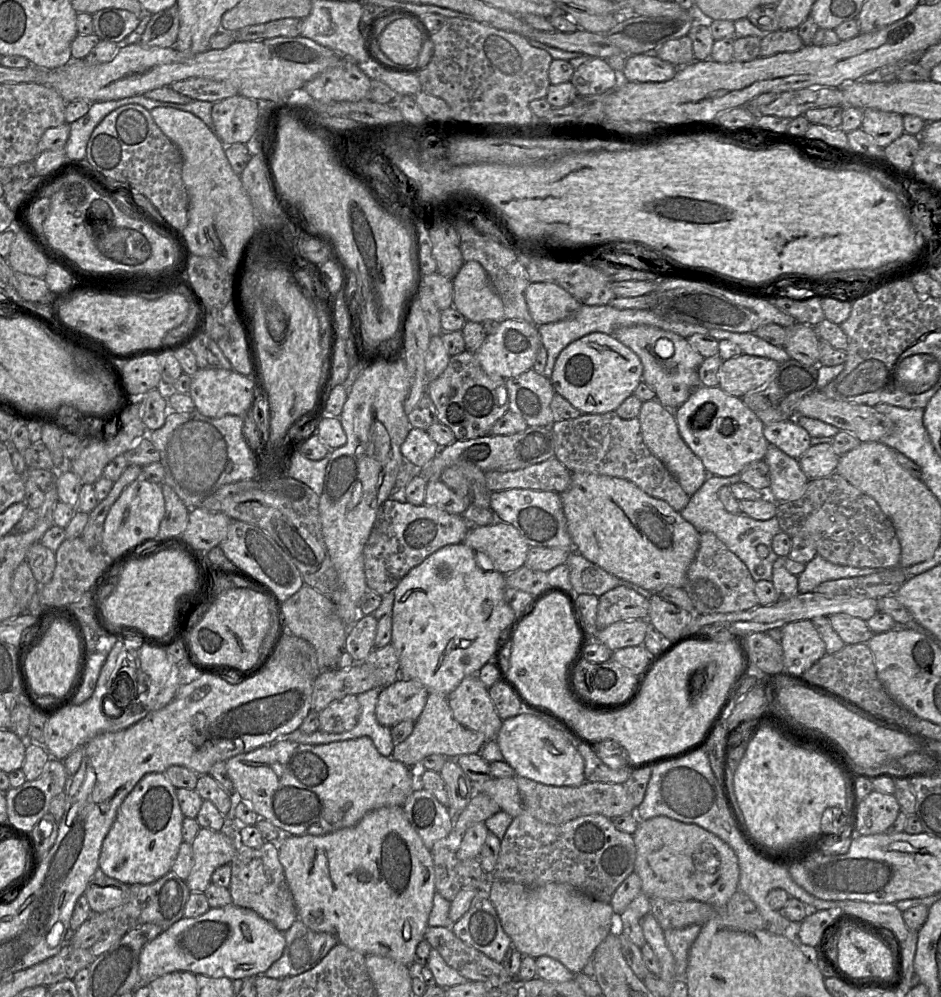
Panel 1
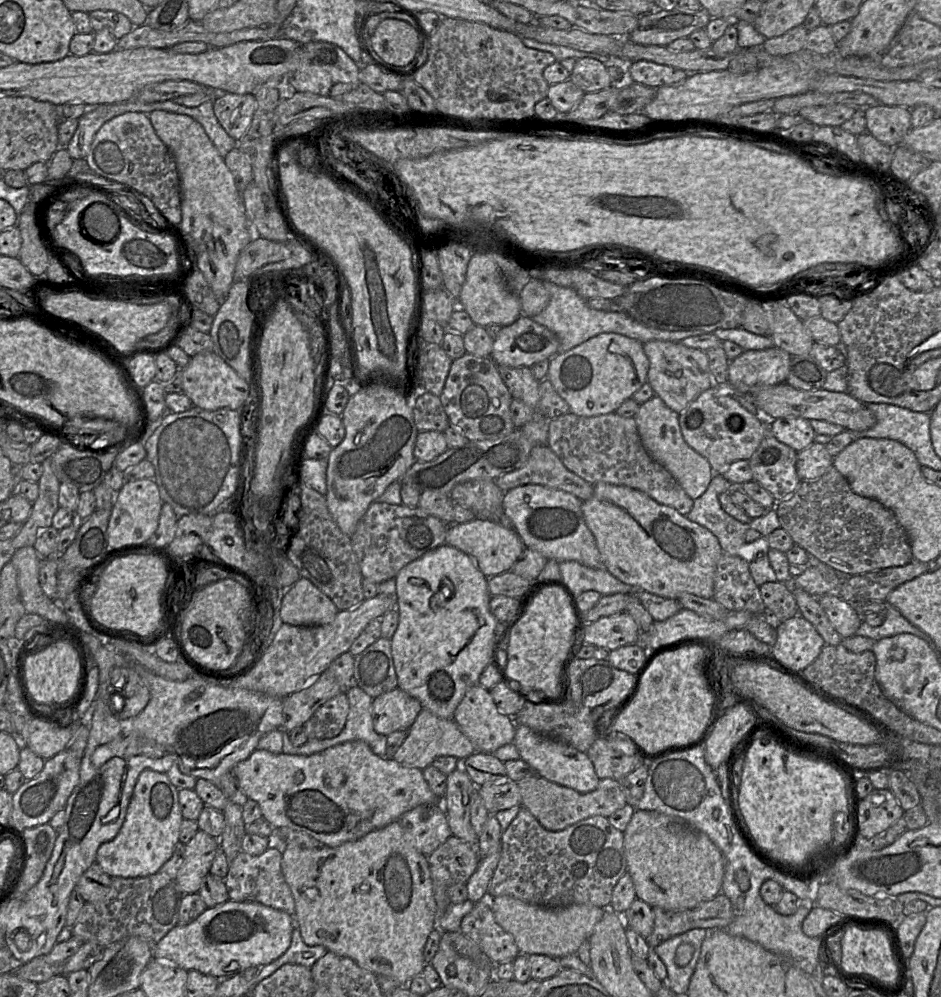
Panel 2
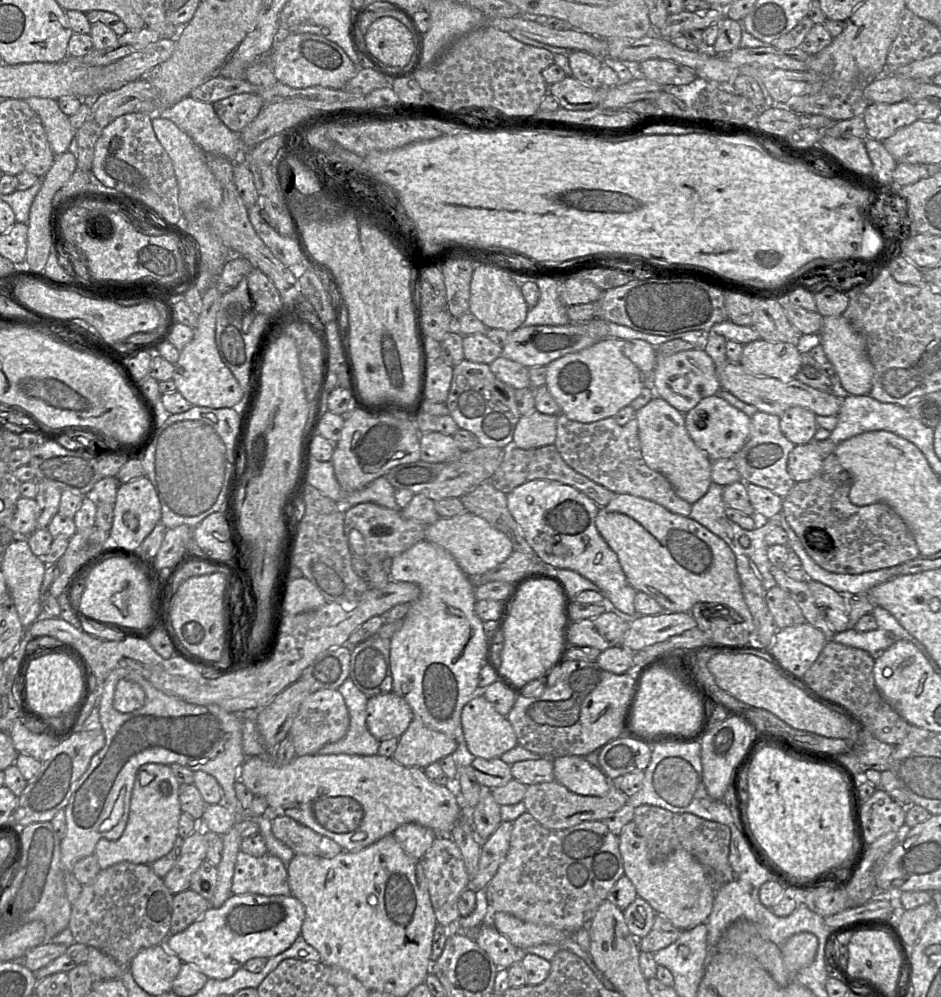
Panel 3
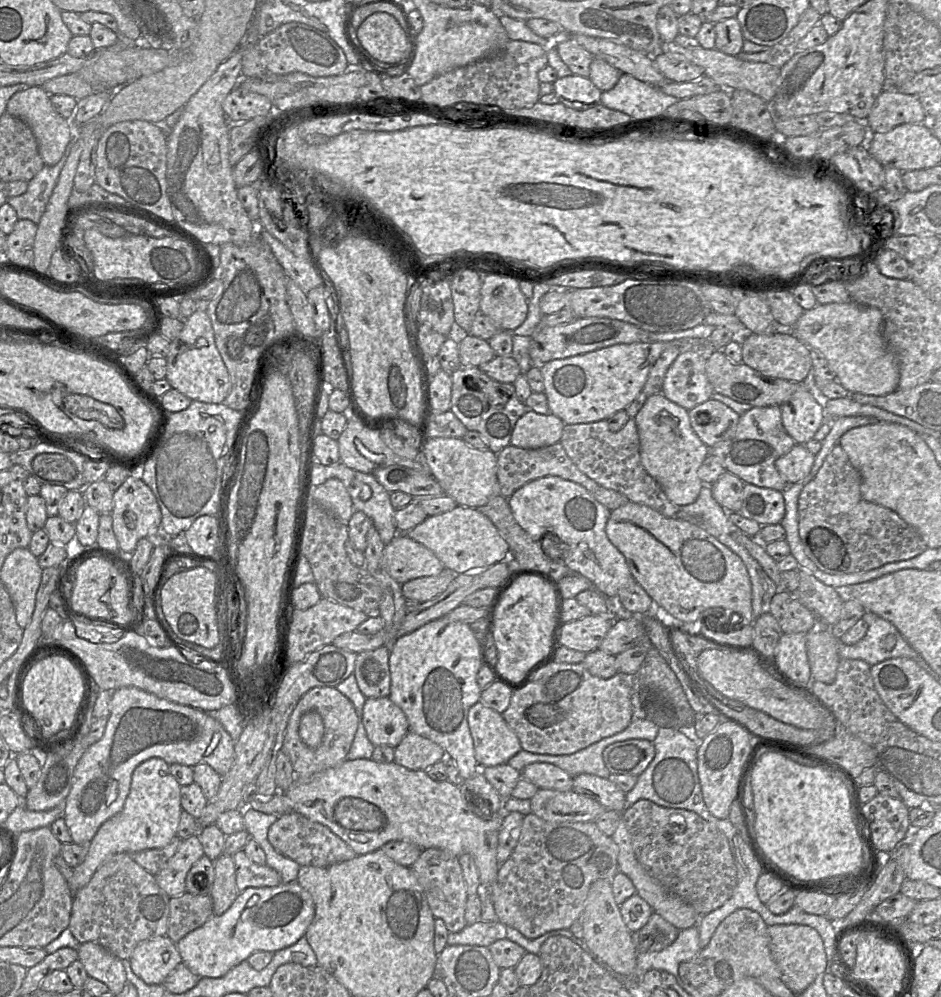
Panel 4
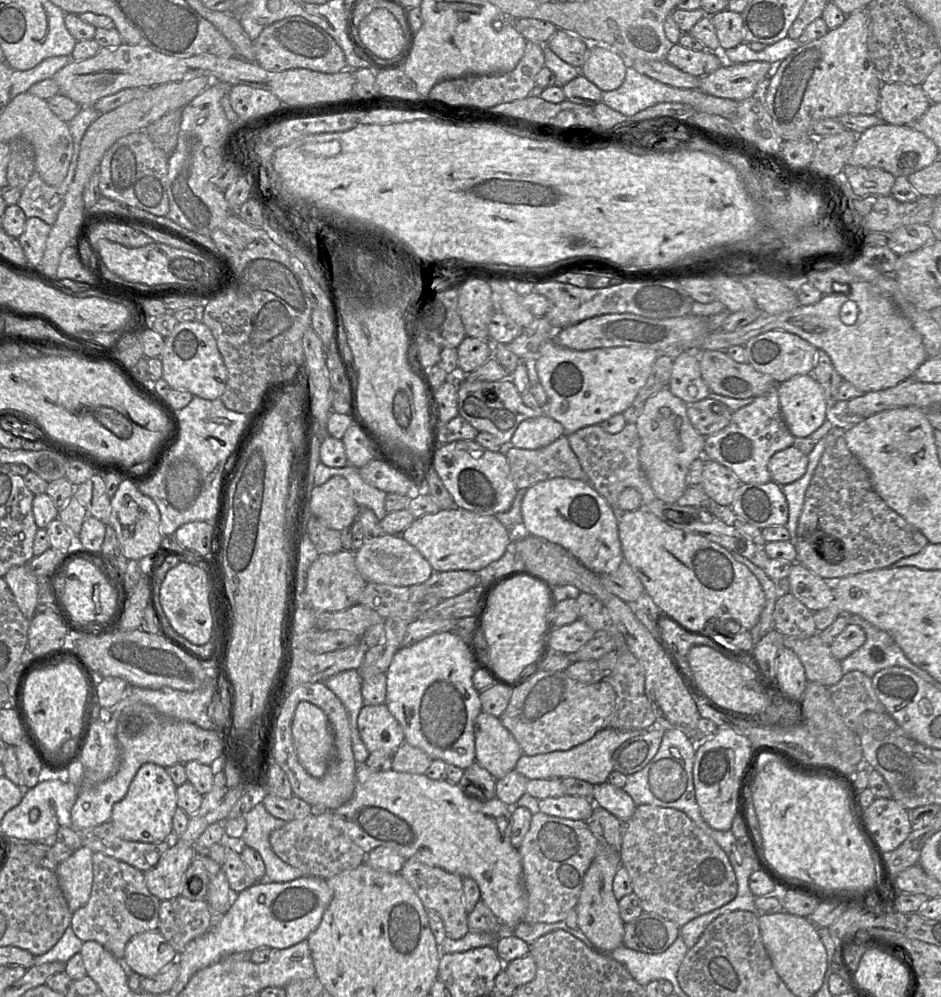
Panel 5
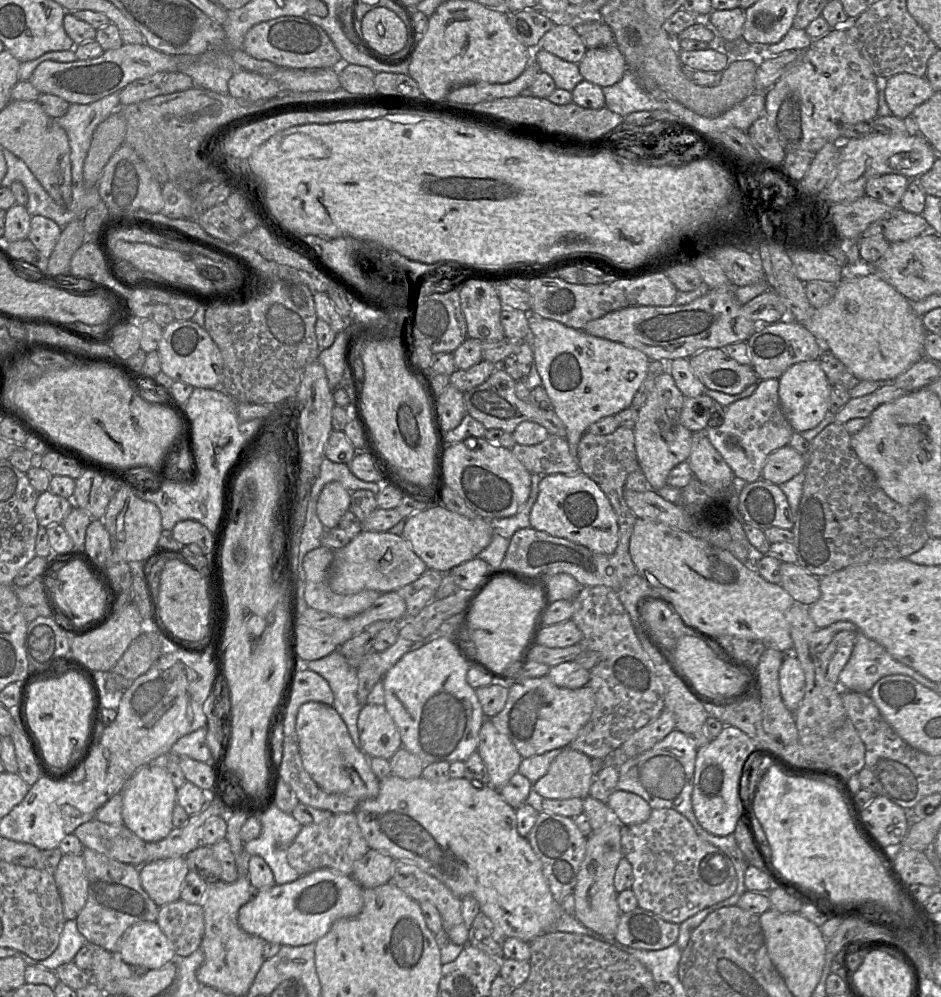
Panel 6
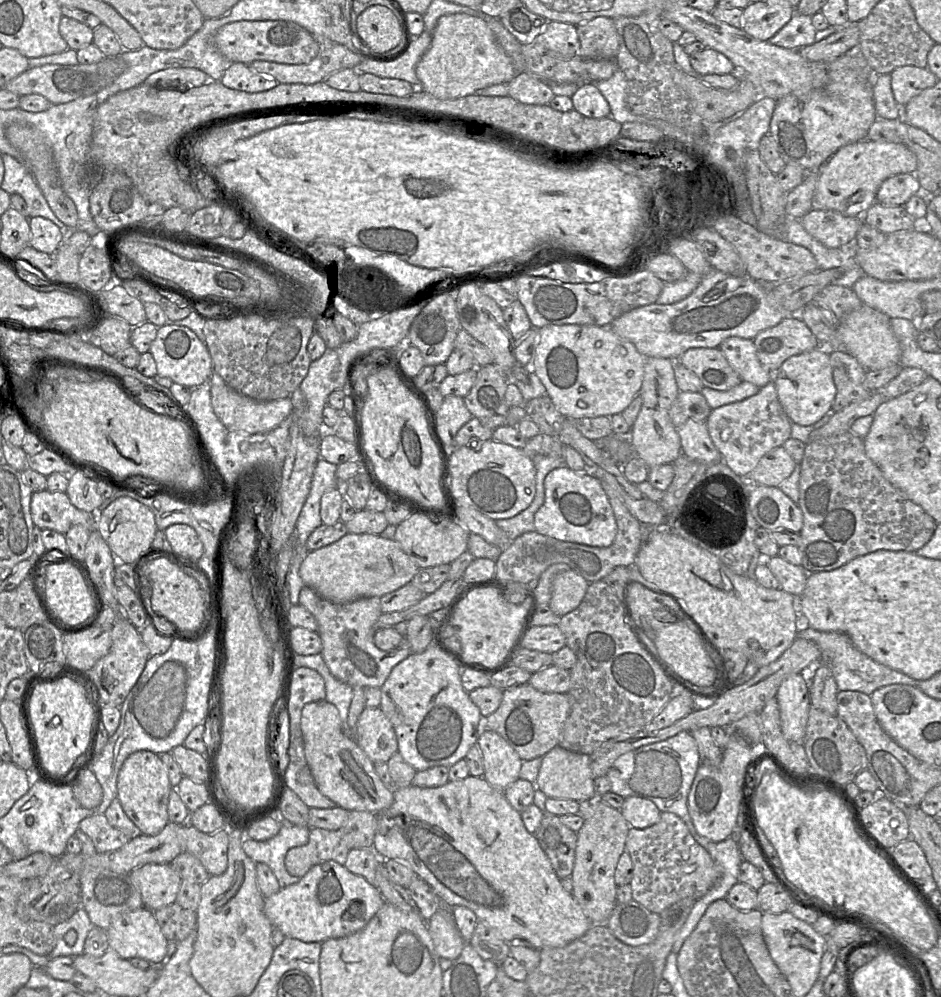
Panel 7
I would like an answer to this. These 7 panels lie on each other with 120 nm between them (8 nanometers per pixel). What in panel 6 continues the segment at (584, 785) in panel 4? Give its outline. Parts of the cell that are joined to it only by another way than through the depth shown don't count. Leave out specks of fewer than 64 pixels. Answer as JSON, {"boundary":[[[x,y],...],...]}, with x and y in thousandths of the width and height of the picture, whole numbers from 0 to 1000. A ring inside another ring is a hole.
{"boundary":[[[652,791],[648,794],[646,809],[655,817],[655,822],[660,827],[676,827],[688,823],[693,810],[682,799],[672,794]]]}

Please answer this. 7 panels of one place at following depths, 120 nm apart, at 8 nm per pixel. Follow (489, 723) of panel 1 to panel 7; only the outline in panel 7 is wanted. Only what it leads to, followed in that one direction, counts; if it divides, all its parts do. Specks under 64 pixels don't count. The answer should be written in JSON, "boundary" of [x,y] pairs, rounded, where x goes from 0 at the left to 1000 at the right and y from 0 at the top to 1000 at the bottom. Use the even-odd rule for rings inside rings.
{"boundary":[[[513,731],[507,743],[514,768],[514,781],[528,793],[536,793],[552,781],[556,762],[529,735]]]}

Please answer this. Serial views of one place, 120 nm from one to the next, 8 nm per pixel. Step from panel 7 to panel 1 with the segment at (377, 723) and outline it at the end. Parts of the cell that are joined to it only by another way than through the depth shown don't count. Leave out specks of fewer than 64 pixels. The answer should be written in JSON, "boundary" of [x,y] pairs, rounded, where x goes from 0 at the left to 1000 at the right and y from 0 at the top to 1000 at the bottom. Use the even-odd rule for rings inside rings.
{"boundary":[[[423,681],[404,691],[399,716],[403,726],[417,730],[427,723],[441,724],[448,715],[457,693],[445,683]]]}

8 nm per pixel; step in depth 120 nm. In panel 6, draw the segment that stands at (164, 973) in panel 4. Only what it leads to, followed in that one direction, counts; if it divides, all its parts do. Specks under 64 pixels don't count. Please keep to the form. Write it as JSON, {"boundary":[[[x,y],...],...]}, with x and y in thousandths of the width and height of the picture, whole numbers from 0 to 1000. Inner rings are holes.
{"boundary":[[[167,924],[140,928],[130,939],[125,958],[136,968],[170,972],[187,961],[183,946]]]}

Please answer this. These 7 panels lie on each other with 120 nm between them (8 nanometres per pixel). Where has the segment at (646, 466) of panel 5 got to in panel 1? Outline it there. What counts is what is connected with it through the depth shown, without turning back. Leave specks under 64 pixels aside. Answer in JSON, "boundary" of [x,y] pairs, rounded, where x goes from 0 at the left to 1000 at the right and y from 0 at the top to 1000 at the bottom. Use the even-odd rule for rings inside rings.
{"boundary":[[[697,399],[684,402],[678,420],[683,442],[719,481],[731,497],[735,497],[748,484],[752,474],[743,458],[731,448],[723,437],[716,412],[705,407]]]}

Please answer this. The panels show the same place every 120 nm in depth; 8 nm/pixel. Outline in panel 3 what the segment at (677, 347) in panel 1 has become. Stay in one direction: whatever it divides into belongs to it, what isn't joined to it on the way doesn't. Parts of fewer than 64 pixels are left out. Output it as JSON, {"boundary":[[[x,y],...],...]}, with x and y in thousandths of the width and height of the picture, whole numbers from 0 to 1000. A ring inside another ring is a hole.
{"boundary":[[[747,349],[723,352],[699,359],[694,370],[693,389],[695,397],[702,398],[725,415],[729,415],[746,400],[761,396],[766,390],[761,367]]]}

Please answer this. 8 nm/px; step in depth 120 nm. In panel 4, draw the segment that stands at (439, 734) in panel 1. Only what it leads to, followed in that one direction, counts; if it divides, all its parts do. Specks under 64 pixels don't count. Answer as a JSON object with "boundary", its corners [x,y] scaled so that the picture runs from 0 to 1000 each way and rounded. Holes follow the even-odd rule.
{"boundary":[[[438,733],[419,751],[419,764],[437,772],[452,773],[473,758],[469,748]]]}

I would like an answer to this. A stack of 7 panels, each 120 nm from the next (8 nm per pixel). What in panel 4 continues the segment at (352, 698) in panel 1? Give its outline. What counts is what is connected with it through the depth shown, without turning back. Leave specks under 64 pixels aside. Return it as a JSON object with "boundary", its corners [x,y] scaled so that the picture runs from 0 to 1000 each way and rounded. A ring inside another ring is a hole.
{"boundary":[[[334,689],[326,693],[311,711],[303,731],[299,753],[303,755],[312,772],[313,781],[327,781],[333,776],[356,769],[368,762],[380,727],[374,704],[357,689]],[[335,713],[342,719],[344,736],[336,750],[324,747],[318,738],[319,721],[325,714]]]}

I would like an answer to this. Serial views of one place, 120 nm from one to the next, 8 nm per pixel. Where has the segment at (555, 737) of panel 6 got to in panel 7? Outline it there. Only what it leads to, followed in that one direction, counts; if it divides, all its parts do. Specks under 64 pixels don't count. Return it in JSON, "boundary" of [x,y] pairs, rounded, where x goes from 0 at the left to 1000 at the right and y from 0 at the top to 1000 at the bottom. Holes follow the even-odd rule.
{"boundary":[[[562,685],[535,692],[529,711],[514,720],[513,731],[526,733],[550,755],[556,763],[577,759],[594,746],[595,737],[607,711],[603,695],[574,694]]]}

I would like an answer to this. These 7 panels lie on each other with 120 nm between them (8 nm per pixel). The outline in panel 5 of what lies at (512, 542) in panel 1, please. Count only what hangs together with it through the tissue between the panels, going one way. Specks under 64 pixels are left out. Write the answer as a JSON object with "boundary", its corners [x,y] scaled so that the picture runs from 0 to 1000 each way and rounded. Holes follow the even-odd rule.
{"boundary":[[[481,509],[442,520],[429,533],[429,542],[440,548],[462,574],[497,572],[507,574],[529,562],[544,550],[542,533],[526,517],[509,516]]]}

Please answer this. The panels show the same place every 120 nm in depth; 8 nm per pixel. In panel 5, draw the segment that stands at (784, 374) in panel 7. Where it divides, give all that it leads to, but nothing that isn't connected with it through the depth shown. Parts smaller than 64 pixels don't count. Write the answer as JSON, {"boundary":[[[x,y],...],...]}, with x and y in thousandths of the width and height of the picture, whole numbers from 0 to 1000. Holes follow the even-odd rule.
{"boundary":[[[863,375],[846,376],[827,385],[830,414],[845,439],[857,439],[878,421],[876,393]]]}

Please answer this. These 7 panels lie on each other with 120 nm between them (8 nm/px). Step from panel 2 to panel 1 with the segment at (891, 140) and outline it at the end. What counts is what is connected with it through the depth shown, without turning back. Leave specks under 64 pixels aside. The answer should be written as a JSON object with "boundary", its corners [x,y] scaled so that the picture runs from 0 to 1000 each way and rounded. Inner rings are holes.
{"boundary":[[[927,108],[916,110],[915,128],[933,146],[940,148],[961,133],[959,115]]]}

